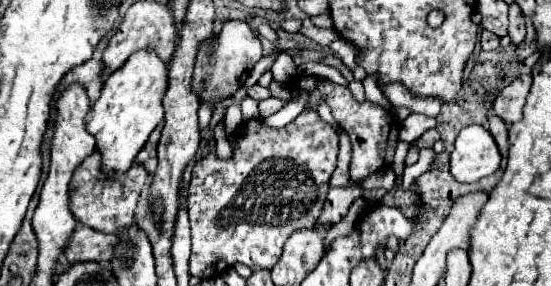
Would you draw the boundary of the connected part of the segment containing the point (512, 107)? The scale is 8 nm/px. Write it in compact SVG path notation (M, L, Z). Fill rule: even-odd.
M523 72L513 84L503 88L501 94L495 98L493 110L499 118L503 118L503 122L507 126L511 126L523 118L523 106L525 106L529 88L531 88L531 74Z

